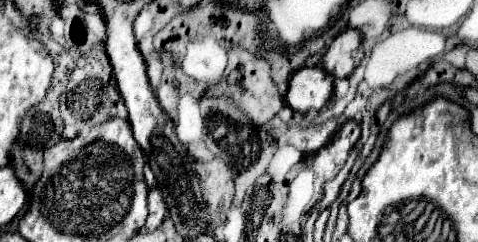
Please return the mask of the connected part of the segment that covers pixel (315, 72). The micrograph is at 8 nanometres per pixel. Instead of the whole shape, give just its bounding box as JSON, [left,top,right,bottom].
[285,67,333,113]

